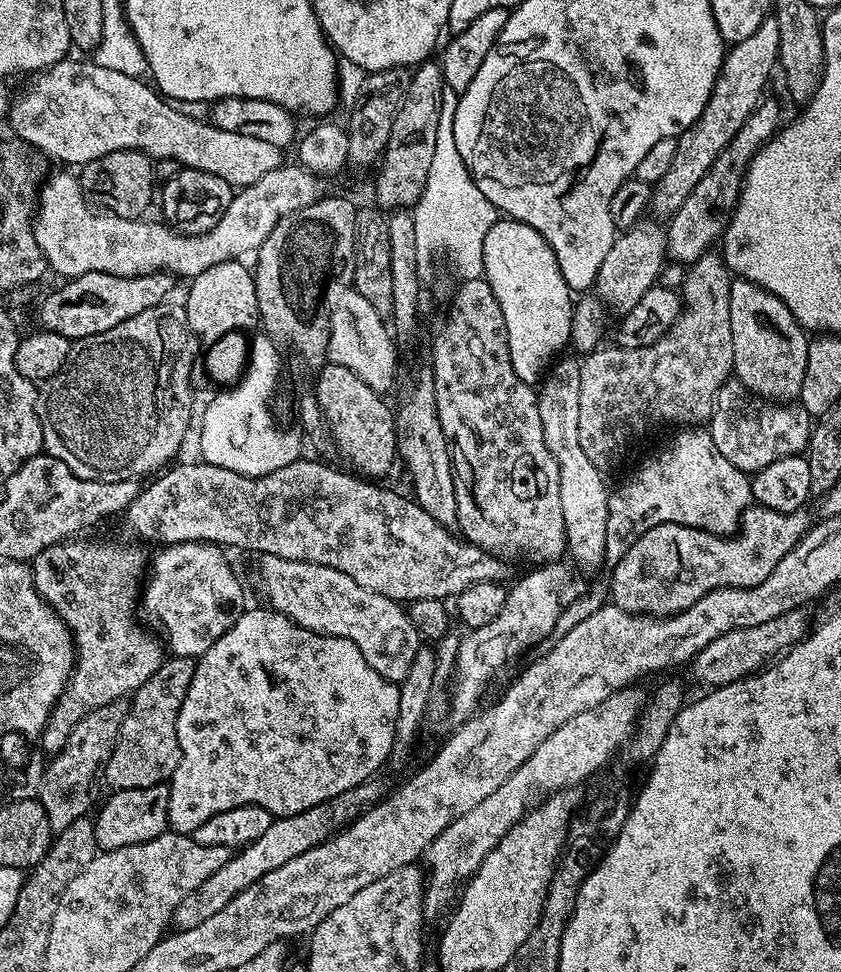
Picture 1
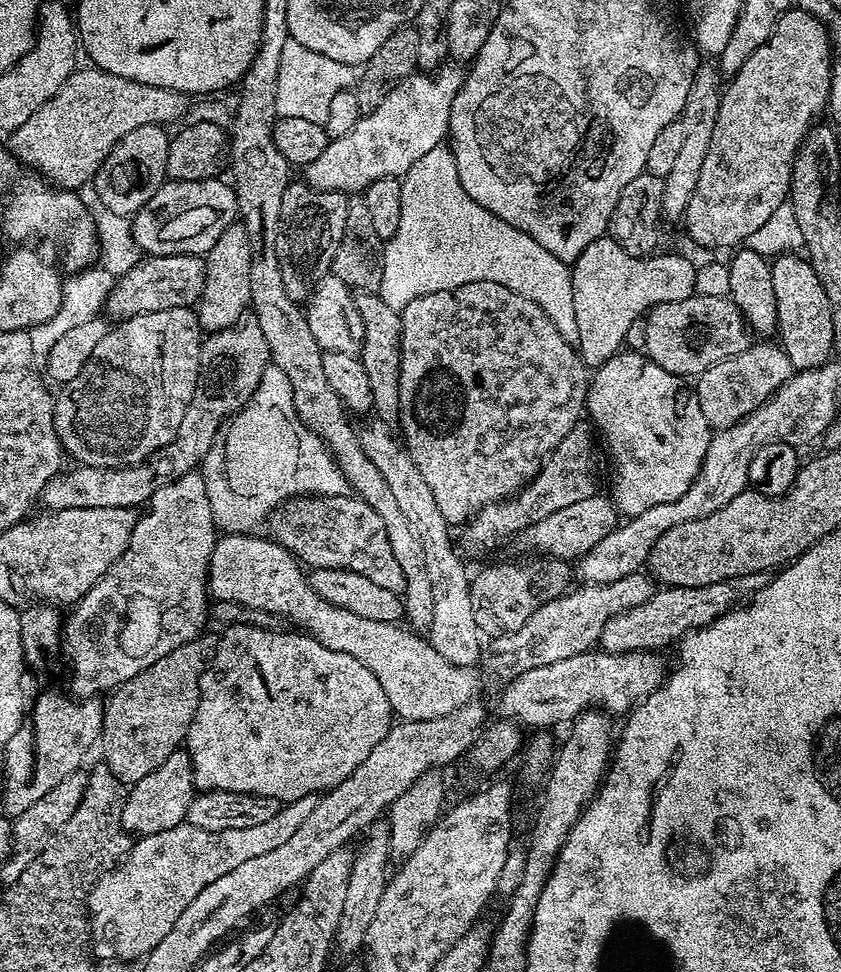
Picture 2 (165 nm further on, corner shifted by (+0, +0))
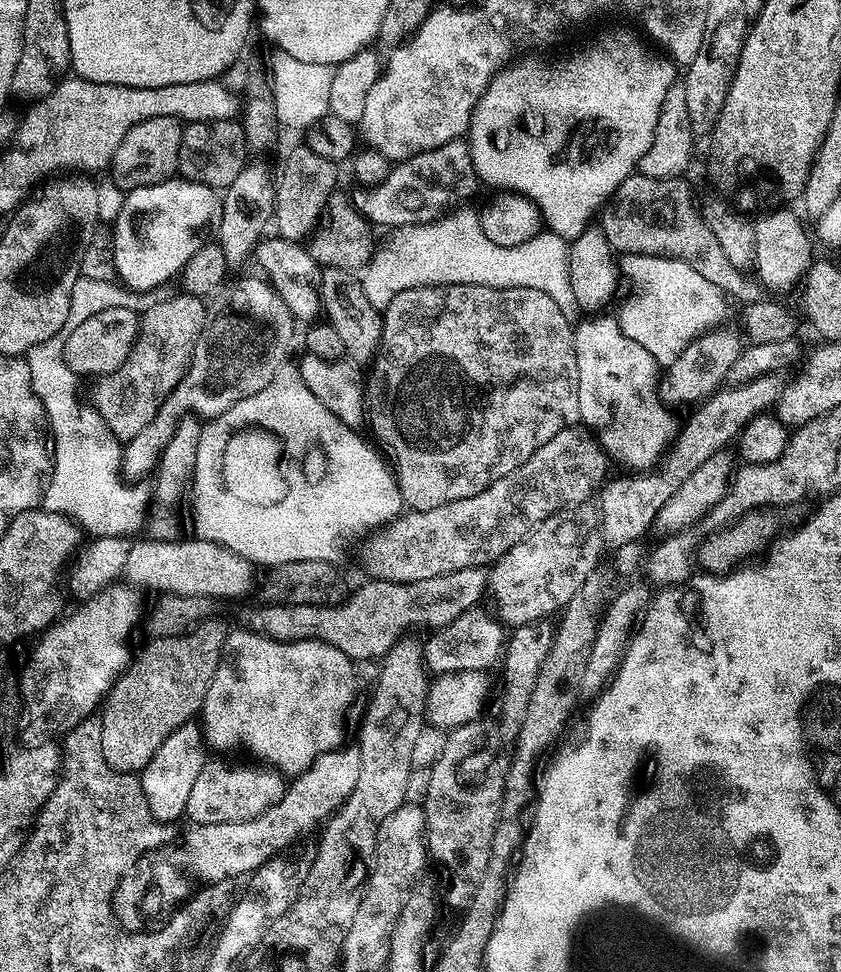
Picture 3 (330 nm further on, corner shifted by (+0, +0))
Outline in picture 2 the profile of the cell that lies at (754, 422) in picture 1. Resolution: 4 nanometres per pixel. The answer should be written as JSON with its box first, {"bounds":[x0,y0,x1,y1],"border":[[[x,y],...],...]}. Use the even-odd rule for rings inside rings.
{"bounds":[694,342,794,430],"border":[[[756,342],[752,347],[742,350],[742,354],[734,354],[734,358],[722,358],[722,362],[714,362],[710,370],[695,377],[694,391],[698,398],[698,406],[702,406],[702,414],[706,414],[706,422],[714,430],[729,428],[746,419],[751,412],[758,410],[767,400],[794,375],[790,358],[786,358],[784,349],[776,342]]]}

